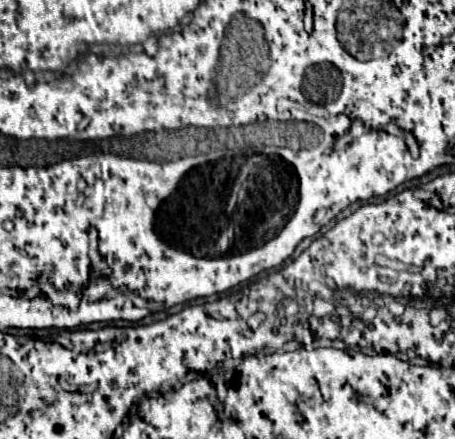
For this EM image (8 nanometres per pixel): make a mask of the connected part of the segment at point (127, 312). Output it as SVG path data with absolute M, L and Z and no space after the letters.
M117 306L117 308L121 308L121 318L131 320L131 322L137 322L145 318L147 314L151 314L149 308L137 308L137 306Z

